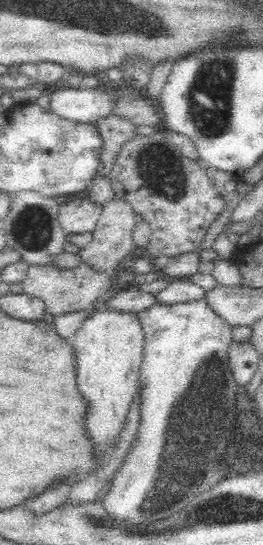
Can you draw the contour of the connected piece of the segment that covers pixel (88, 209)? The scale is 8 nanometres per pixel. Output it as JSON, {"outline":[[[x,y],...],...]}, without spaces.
{"outline":[[[89,199],[69,200],[60,205],[59,223],[67,236],[94,231],[99,221],[102,207]]]}

